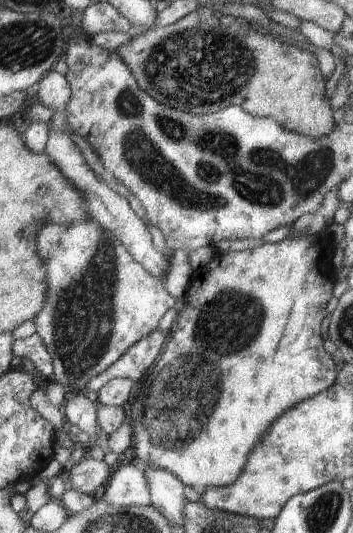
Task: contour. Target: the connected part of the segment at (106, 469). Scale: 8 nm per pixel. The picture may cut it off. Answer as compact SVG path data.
M88 455L84 456L79 464L66 467L69 472L67 485L79 493L97 497L106 487L113 469L103 460L99 462Z

